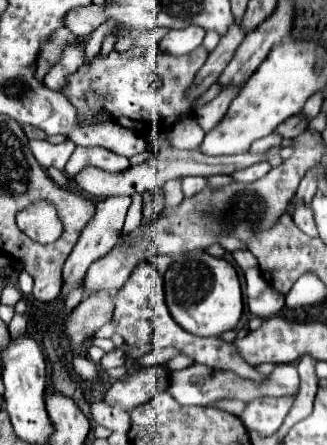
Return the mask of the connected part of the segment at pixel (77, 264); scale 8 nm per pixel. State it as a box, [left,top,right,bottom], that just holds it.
[60,197,130,301]

